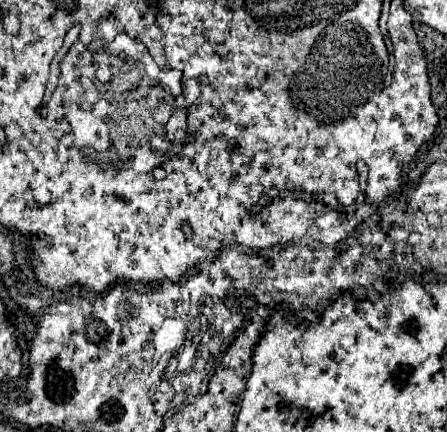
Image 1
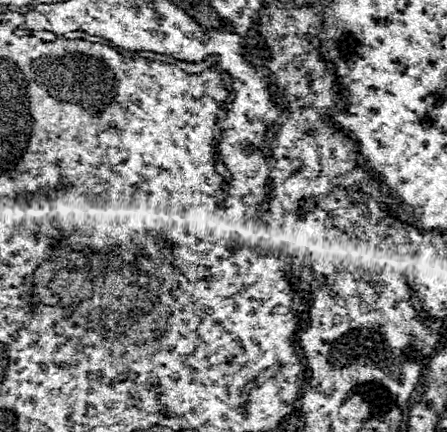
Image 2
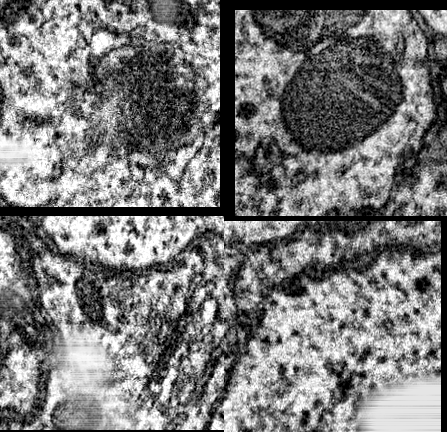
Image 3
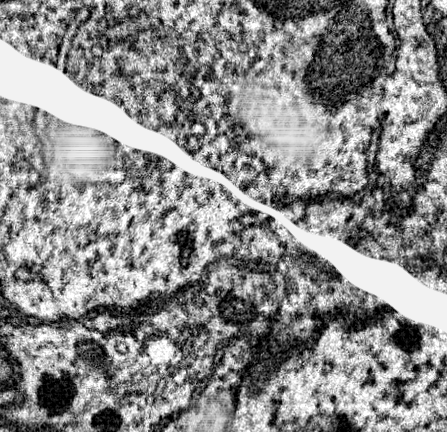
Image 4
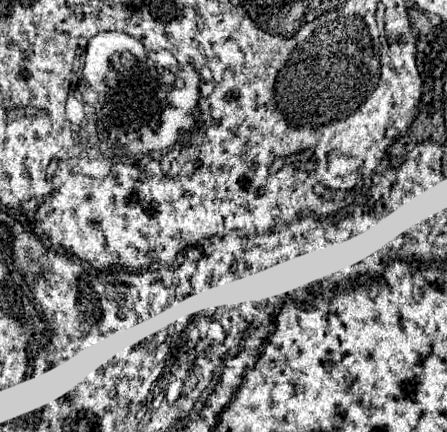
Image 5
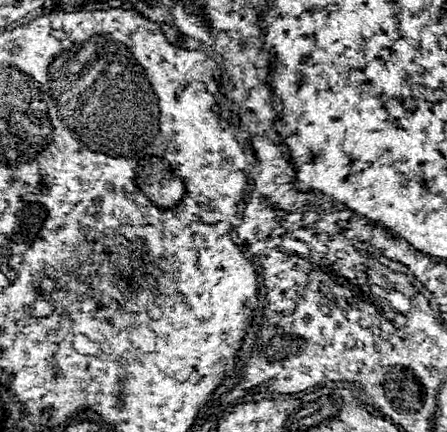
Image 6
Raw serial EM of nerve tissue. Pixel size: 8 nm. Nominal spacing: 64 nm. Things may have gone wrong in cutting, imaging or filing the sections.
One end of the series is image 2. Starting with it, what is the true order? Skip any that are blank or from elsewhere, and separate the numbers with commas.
2, 4, 1, 5, 3, 6

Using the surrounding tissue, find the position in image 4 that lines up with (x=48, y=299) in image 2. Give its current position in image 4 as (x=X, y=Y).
(x=130, y=24)

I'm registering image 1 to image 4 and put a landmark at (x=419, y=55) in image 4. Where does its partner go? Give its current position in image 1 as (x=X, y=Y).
(x=412, y=71)

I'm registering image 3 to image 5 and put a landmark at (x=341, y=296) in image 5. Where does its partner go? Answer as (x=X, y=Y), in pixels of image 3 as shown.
(x=329, y=291)

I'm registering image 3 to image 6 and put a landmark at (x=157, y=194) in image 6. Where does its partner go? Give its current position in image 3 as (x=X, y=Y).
(x=252, y=157)

